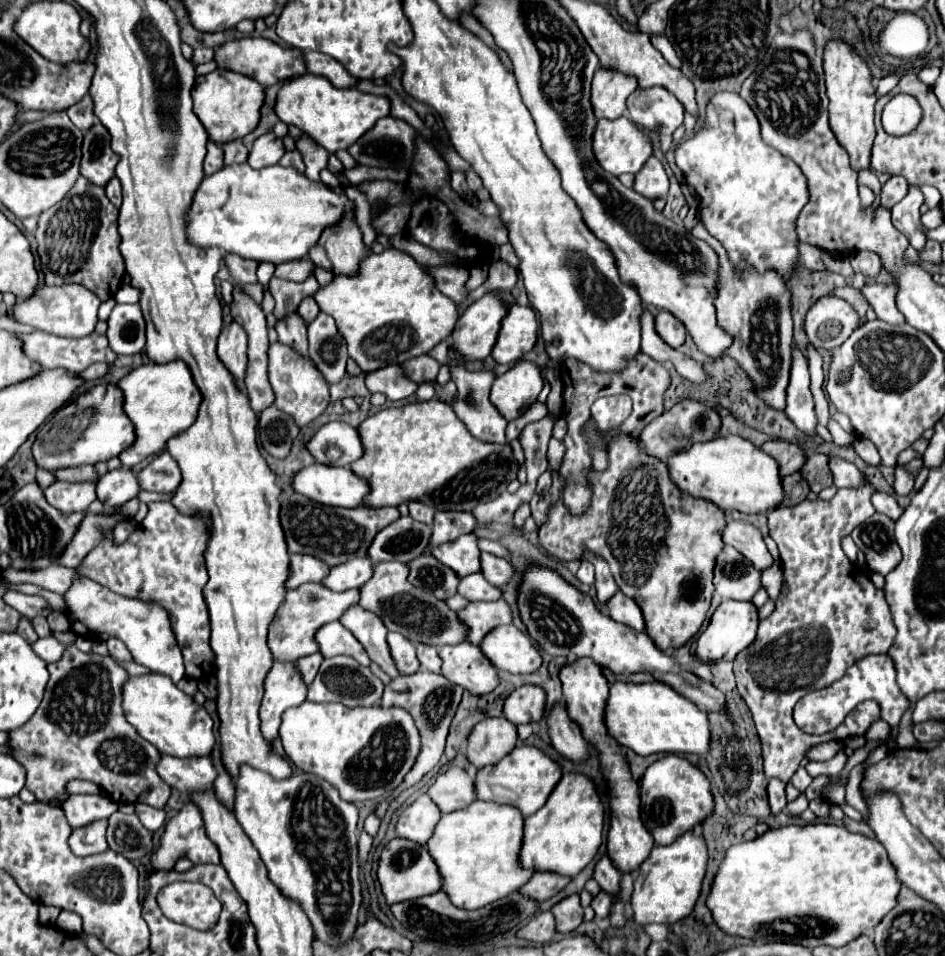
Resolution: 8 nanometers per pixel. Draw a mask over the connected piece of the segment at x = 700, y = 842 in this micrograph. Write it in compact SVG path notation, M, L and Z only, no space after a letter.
M695 830L685 832L669 846L655 846L649 858L637 870L635 890L631 900L635 922L641 926L647 926L651 922L673 924L689 916L689 912L693 912L693 906L701 894L707 860L709 860L709 852L707 852L705 838Z

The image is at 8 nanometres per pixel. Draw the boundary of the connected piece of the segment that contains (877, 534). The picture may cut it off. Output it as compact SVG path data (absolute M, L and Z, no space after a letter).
M861 524L853 530L851 538L865 554L865 562L873 572L889 574L901 562L901 550L895 532L887 524Z

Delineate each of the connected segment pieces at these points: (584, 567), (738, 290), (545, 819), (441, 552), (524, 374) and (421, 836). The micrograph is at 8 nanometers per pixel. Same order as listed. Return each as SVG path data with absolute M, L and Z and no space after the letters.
M581 560L581 568L577 570L577 578L583 582L583 584L593 584L593 564L589 564L587 560Z
M697 222L693 228L693 236L703 238L719 256L721 270L719 270L719 298L715 300L717 306L717 320L721 328L733 334L733 346L729 348L729 356L733 356L741 368L749 374L755 382L759 396L771 404L773 408L785 408L785 388L789 384L789 370L791 370L791 344L793 344L793 318L791 318L791 290L789 282L783 276L777 276L769 268L769 272L753 272L753 268L745 268L745 272L737 272L733 262L729 260L725 248L717 238L713 238L707 228Z
M563 774L545 806L525 818L523 846L519 864L535 872L557 872L559 876L577 876L597 854L603 832L603 802L595 784L583 774Z
M469 532L465 536L459 536L457 540L435 546L433 556L441 560L445 566L449 566L451 570L455 570L459 578L465 578L481 570L481 564L479 564L481 550L477 546L477 540L479 538L473 532Z
M521 360L517 366L495 378L489 400L493 400L493 406L507 420L513 420L537 400L541 388L541 368L533 362Z
M421 794L409 808L405 808L395 824L395 834L415 844L425 844L441 818L441 810L429 800L427 794Z

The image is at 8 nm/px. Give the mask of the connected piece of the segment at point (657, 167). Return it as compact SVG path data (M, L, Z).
M651 156L645 162L645 168L641 168L641 172L635 174L635 186L633 186L633 190L639 192L641 196L649 198L649 200L667 196L669 180L667 180L663 164L655 156Z

